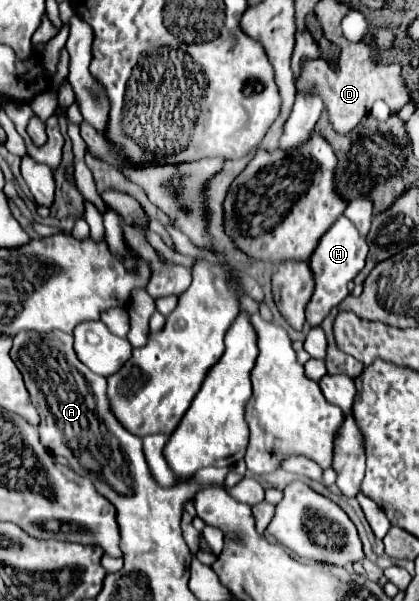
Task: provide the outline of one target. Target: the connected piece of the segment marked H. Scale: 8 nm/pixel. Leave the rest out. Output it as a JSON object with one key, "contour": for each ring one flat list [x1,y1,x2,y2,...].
{"contour":[[340,217,320,239,314,255,310,257,310,267,314,271,316,279,316,291,306,307,306,321,310,327,318,327,324,317,330,313,332,307,336,307,346,295,348,295,348,281,352,281,362,269,364,269,364,259,368,255,368,243,366,237,362,237,356,229,356,225,348,217]]}

